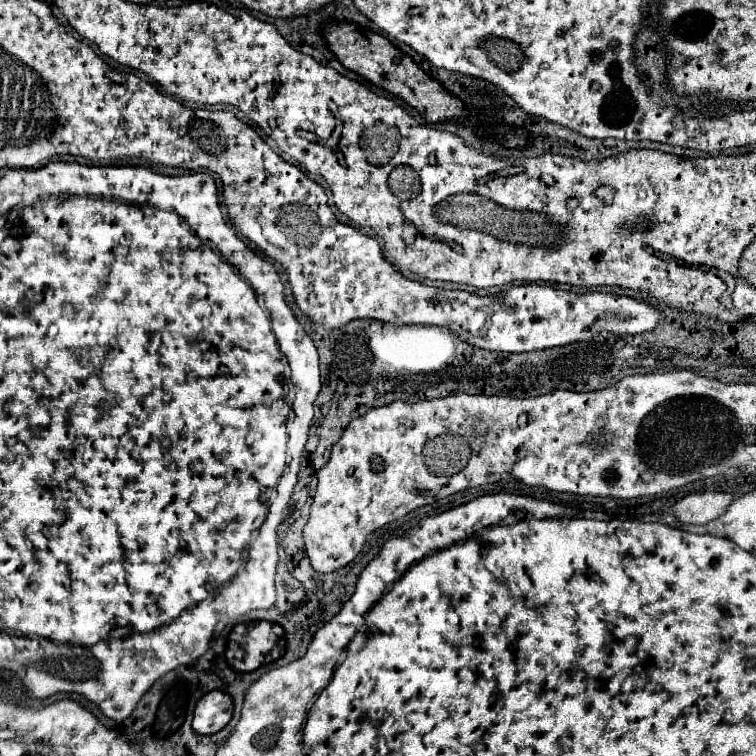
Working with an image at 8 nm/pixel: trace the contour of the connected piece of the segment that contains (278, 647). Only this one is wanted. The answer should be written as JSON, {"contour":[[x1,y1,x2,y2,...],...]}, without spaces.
{"contour":[[246,622,234,626,226,644,226,662,238,672,252,672,278,660,286,650,284,628,274,622]]}

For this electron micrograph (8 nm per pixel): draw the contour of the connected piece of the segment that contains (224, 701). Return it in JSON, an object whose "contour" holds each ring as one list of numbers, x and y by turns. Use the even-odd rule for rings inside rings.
{"contour":[[222,690,206,692,194,708,192,728,198,734,214,734,222,730,232,718,232,698]]}

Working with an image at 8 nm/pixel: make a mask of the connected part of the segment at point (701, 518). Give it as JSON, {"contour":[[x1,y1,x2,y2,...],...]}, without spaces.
{"contour":[[694,492,674,504,672,512,682,524,706,524,718,518,730,504,730,492]]}

